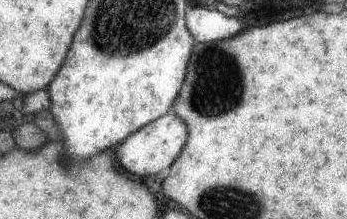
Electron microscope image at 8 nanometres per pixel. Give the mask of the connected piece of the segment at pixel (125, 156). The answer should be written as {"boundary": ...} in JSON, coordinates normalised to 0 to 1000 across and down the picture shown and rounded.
{"boundary":[[[487,507],[470,530],[427,557],[389,607],[378,607],[337,676],[334,717],[349,758],[395,804],[447,804],[464,776],[481,776],[507,721],[519,712],[530,667],[542,648],[545,575],[510,521]]]}

